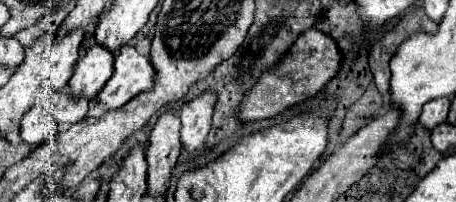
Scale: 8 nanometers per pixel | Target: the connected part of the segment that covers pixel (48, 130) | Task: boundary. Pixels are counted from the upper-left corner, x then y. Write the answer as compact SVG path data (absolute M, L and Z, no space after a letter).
M33 106L21 120L21 138L31 148L37 148L57 138L57 124L49 114Z

